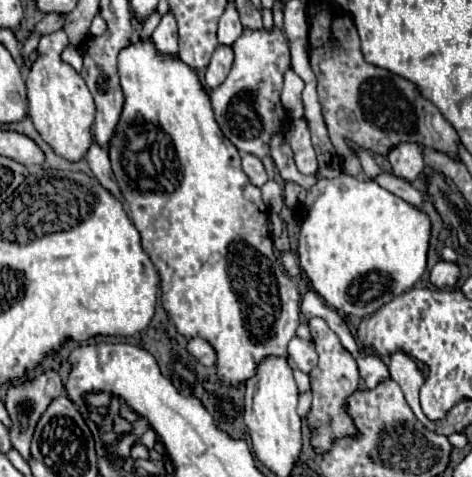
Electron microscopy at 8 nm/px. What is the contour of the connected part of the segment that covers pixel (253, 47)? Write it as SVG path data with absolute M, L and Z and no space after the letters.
M243 30L241 38L233 44L235 62L227 80L211 92L211 106L215 120L239 152L265 158L269 154L269 136L285 122L287 112L281 106L279 94L283 86L283 74L291 66L289 46L281 30Z

